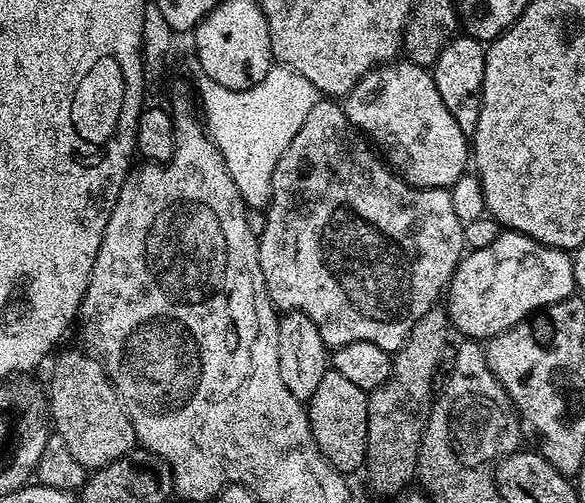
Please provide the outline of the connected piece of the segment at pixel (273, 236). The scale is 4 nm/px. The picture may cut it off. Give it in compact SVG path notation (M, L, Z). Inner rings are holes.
M319 100L307 120L303 120L303 128L295 132L295 140L287 144L287 152L279 156L279 164L275 164L273 173L273 191L267 209L264 211L265 223L259 226L257 251L259 252L259 268L263 268L263 280L267 284L267 292L278 311L298 310L315 324L319 336L323 336L326 347L336 348L343 344L355 344L359 340L367 340L367 344L379 344L379 348L390 352L404 344L407 336L411 336L411 328L415 328L415 320L423 316L433 306L438 305L437 297L446 293L449 281L452 280L457 266L466 253L465 227L459 216L455 214L452 196L448 189L420 190L417 186L407 184L379 157L378 151L349 123L344 109L333 100Z

